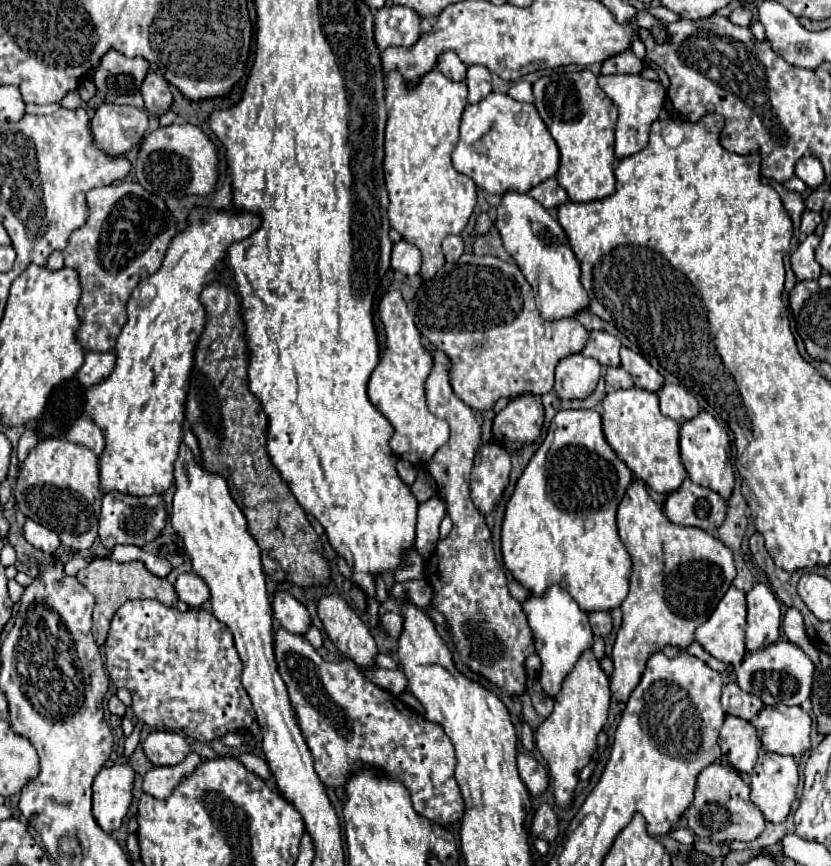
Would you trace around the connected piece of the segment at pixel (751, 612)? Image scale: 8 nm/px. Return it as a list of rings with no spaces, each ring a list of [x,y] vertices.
[[[755,584],[747,592],[747,650],[755,652],[779,638],[781,604],[773,590],[765,584]]]

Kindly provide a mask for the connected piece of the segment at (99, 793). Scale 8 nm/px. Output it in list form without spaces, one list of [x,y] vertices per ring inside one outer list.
[[[113,764],[111,768],[101,768],[101,772],[95,776],[93,782],[93,816],[97,824],[105,832],[113,832],[123,824],[123,818],[127,816],[127,810],[131,806],[131,790],[133,790],[135,772],[129,764]]]

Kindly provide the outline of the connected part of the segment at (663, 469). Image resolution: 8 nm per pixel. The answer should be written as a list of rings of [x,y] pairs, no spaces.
[[[643,388],[609,392],[603,402],[603,434],[615,454],[641,478],[651,490],[671,494],[687,478],[679,458],[679,424],[659,412],[659,398],[655,392]]]

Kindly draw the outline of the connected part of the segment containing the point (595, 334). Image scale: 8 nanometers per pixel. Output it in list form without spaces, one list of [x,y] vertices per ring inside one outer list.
[[[593,330],[589,332],[589,344],[581,350],[581,354],[599,360],[603,366],[619,366],[620,349],[619,338],[604,331]]]

